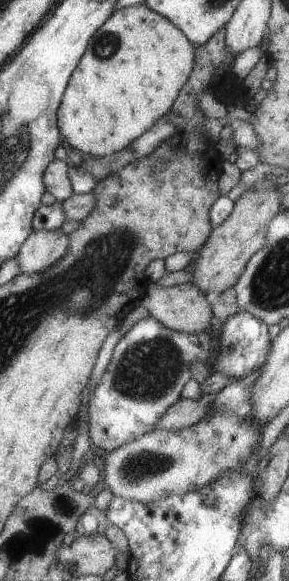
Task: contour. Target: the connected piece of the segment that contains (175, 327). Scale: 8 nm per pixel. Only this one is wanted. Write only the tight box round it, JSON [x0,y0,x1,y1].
[139,281,214,333]

